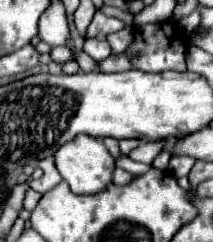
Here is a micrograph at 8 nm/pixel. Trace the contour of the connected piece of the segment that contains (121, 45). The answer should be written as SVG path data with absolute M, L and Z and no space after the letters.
M124 26L122 30L118 30L114 34L108 34L106 38L108 38L110 46L112 46L112 52L118 54L118 52L124 52L130 46L132 36L134 36L134 26Z

